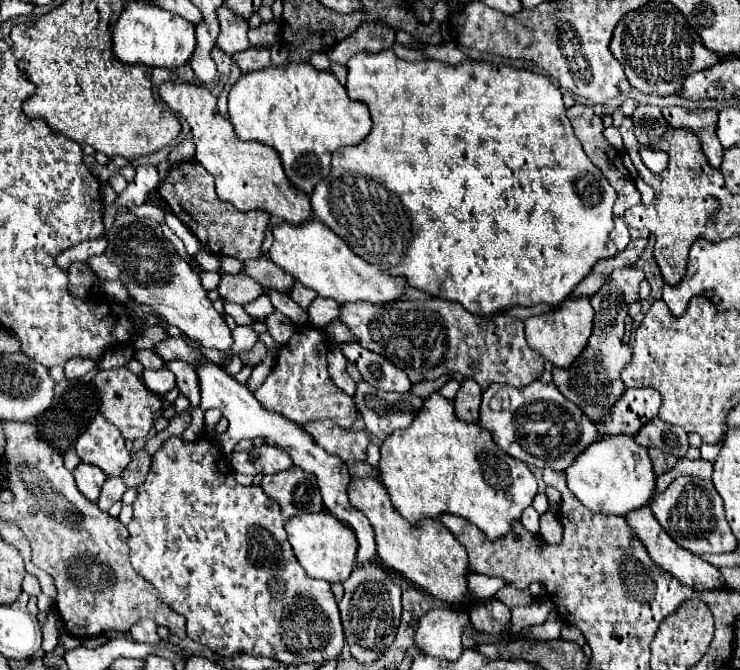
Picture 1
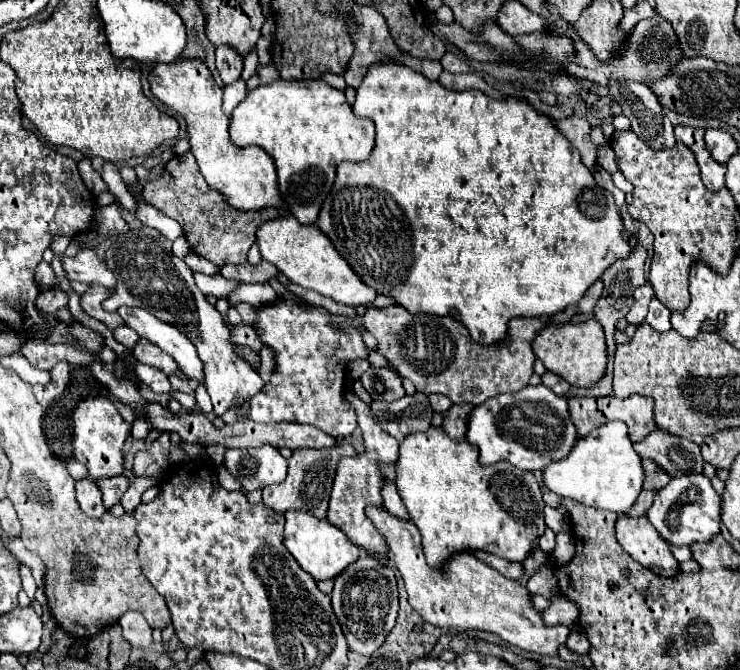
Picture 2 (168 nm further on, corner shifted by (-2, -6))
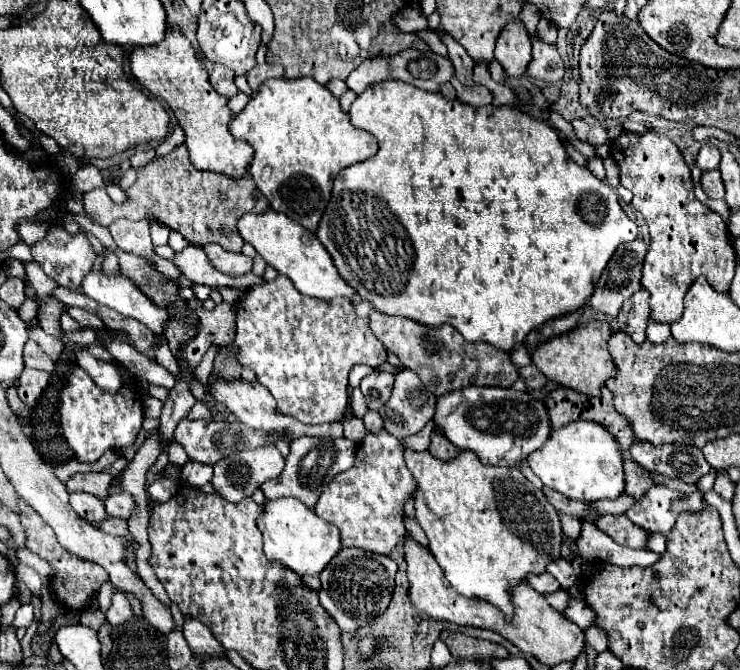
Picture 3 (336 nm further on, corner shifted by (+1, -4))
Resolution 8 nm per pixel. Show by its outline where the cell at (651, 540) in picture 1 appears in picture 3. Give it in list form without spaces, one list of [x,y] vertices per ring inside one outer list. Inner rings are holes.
[[[600,515],[594,525],[620,545],[628,545],[634,549],[646,547],[648,533],[638,525],[632,525],[632,521],[628,521],[626,515]]]

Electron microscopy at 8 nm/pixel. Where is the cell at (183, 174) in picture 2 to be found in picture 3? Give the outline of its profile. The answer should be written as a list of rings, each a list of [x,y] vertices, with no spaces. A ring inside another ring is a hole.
[[[186,145],[174,147],[164,157],[156,157],[152,163],[136,169],[138,179],[128,189],[128,199],[122,205],[116,205],[104,191],[98,187],[84,193],[84,209],[92,215],[102,227],[108,227],[116,219],[156,219],[164,227],[178,231],[190,245],[208,245],[218,243],[230,253],[240,253],[244,241],[236,229],[236,221],[244,213],[264,213],[270,205],[264,193],[256,187],[250,175],[242,179],[230,179],[222,173],[198,171],[188,157]]]

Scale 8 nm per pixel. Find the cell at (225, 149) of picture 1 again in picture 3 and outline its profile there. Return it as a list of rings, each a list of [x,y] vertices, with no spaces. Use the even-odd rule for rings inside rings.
[[[168,27],[168,33],[164,35],[164,41],[160,41],[160,45],[134,49],[130,55],[130,71],[144,89],[170,105],[180,127],[186,133],[186,147],[190,151],[190,161],[196,169],[222,173],[234,179],[246,175],[254,149],[248,145],[248,141],[232,137],[229,122],[233,115],[228,109],[228,99],[214,91],[202,59],[176,27]]]

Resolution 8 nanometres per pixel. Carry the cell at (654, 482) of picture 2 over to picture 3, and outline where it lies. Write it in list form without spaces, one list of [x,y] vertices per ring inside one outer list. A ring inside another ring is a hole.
[[[626,459],[624,461],[624,475],[626,475],[626,487],[624,487],[624,493],[632,499],[640,499],[644,491],[648,491],[654,483],[652,483],[652,477],[644,471],[642,465],[636,465],[636,461],[632,459]]]

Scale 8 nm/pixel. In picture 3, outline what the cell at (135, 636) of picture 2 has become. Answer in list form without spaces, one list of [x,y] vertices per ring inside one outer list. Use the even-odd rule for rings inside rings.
[[[114,591],[112,601],[110,601],[110,607],[108,607],[108,611],[104,615],[106,615],[106,619],[112,625],[122,625],[122,623],[126,623],[132,617],[130,601],[126,599],[126,595],[122,591]]]

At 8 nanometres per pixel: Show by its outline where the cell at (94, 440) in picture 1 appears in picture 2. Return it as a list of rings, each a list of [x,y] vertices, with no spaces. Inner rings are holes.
[[[93,397],[77,405],[73,413],[75,423],[75,439],[73,439],[73,455],[79,463],[83,463],[89,469],[91,479],[103,479],[103,477],[119,477],[125,475],[125,457],[123,457],[123,445],[127,439],[127,433],[131,431],[131,425],[119,415],[113,401],[105,397]]]

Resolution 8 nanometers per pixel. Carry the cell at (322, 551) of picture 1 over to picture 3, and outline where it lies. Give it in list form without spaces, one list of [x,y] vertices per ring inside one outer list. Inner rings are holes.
[[[292,497],[266,501],[262,515],[256,519],[256,525],[264,535],[264,555],[268,561],[280,563],[300,577],[318,575],[320,569],[324,569],[340,549],[340,531],[336,525],[320,519],[302,501]]]

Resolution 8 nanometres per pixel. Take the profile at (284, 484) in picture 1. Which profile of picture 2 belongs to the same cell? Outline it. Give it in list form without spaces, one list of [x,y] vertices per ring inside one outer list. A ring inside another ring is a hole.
[[[339,439],[339,443],[331,449],[295,449],[289,459],[287,479],[279,485],[265,487],[263,503],[277,513],[297,509],[297,511],[311,513],[317,519],[325,519],[327,507],[329,507],[329,493],[331,493],[331,485],[335,477],[335,467],[337,467],[339,457],[343,455],[355,455],[355,449],[345,439]]]

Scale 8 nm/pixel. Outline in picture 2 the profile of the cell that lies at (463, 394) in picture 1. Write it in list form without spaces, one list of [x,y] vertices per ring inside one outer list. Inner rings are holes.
[[[453,405],[447,413],[445,413],[445,421],[443,421],[443,429],[447,431],[447,435],[451,435],[453,439],[463,439],[467,433],[467,419],[471,415],[471,405]]]

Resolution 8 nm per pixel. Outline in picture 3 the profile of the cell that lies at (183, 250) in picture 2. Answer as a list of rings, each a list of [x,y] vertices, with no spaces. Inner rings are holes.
[[[156,223],[150,225],[150,235],[152,235],[154,245],[166,245],[168,243],[168,233],[170,233],[170,229],[166,229],[164,225],[156,225]]]

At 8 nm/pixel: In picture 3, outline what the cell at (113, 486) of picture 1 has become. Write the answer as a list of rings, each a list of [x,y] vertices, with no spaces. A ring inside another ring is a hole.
[[[104,471],[102,473],[76,473],[66,481],[66,489],[68,489],[68,493],[86,491],[86,493],[92,493],[92,495],[104,499],[104,497],[108,497],[110,481],[112,481],[112,475],[108,475]]]

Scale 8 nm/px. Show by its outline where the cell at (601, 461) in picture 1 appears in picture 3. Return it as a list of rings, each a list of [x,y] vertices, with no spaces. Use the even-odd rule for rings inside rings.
[[[572,421],[564,429],[552,431],[552,437],[532,455],[528,467],[550,489],[564,493],[574,501],[616,499],[624,493],[624,461],[616,439],[592,421]]]

